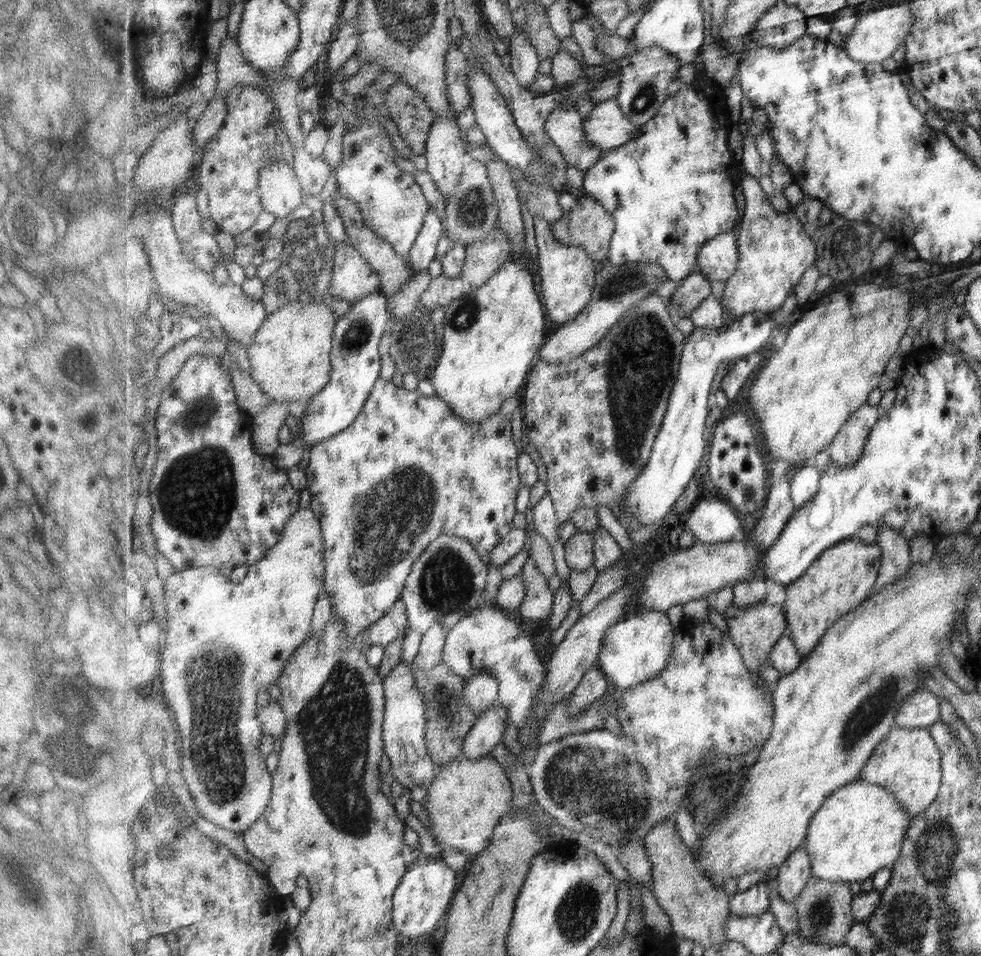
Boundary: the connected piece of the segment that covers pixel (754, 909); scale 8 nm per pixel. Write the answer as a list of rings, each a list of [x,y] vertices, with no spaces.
[[[759,883],[744,892],[730,896],[731,913],[740,918],[759,916],[769,911],[770,891],[767,885]]]

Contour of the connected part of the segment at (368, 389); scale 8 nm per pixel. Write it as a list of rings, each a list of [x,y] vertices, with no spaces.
[[[382,291],[369,294],[352,304],[347,313],[338,319],[334,345],[331,348],[331,380],[322,392],[309,400],[305,415],[299,420],[301,434],[297,439],[294,439],[295,433],[292,434],[291,442],[293,444],[307,445],[307,447],[313,448],[313,445],[321,444],[329,438],[347,431],[355,423],[359,414],[362,414],[367,400],[375,389],[375,384],[382,375],[382,356],[379,356],[379,344],[381,344],[383,335],[388,333],[391,322],[391,313],[387,308],[387,302],[387,295]]]

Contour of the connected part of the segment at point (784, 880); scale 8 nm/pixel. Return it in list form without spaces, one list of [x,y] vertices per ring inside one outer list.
[[[803,843],[779,868],[777,880],[784,900],[793,904],[811,878],[811,859],[809,859],[807,845]]]

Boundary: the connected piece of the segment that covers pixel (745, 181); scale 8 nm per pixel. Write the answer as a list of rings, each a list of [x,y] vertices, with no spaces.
[[[746,175],[741,179],[741,187],[745,197],[745,208],[742,216],[741,226],[738,229],[739,243],[739,268],[733,276],[726,281],[723,300],[729,309],[729,314],[733,317],[742,317],[749,313],[771,313],[785,304],[789,294],[793,293],[799,280],[803,278],[805,270],[809,266],[816,266],[818,260],[818,246],[814,239],[807,234],[803,223],[798,215],[792,212],[782,212],[777,210],[770,201],[770,196],[761,188],[757,178]]]

